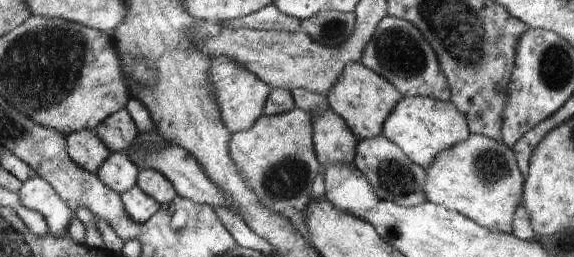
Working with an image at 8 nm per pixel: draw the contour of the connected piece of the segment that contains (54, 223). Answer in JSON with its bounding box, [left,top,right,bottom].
[20,176,75,237]

